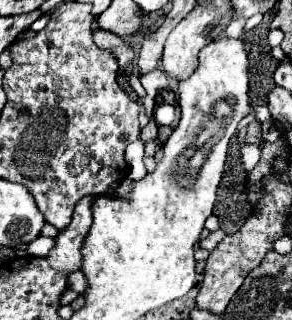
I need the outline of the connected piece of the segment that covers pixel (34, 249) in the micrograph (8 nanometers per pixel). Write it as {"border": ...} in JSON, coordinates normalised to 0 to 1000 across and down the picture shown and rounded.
{"border":[[[120,744],[120,750],[92,769],[92,788],[99,788],[106,800],[140,806],[140,800],[161,800],[168,781],[182,781],[182,775],[188,775],[188,744]]]}

